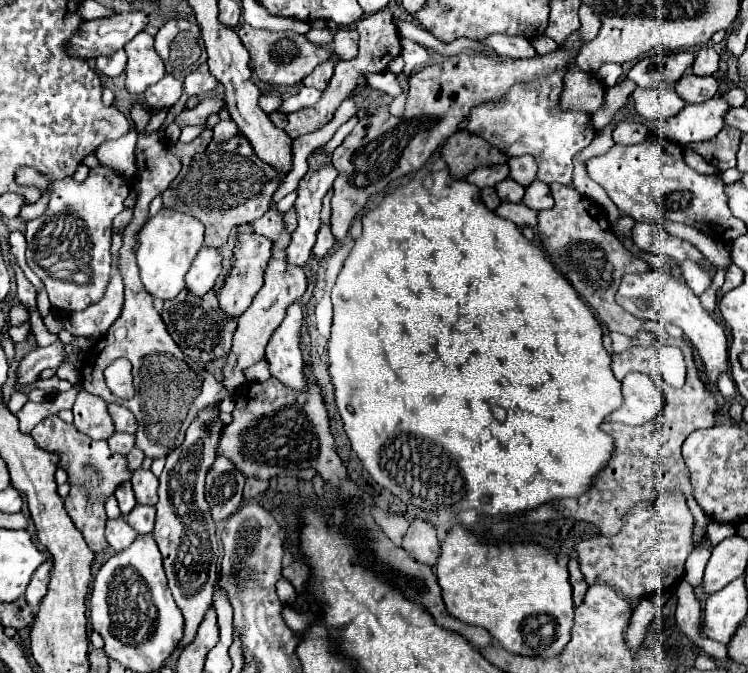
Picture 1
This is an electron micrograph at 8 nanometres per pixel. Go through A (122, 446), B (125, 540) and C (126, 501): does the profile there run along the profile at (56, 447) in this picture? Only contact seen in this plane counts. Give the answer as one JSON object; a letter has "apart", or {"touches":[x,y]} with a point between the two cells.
{"A":{"touches":[114,451]},"B":{"touches":[105,534]},"C":{"touches":[119,485]}}

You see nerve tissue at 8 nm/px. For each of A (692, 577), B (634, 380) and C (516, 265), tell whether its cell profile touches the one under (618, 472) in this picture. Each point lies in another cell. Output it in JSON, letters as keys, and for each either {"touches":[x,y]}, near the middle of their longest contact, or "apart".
{"A":{"touches":[701,544]},"B":{"touches":[659,412]},"C":{"touches":[598,473]}}

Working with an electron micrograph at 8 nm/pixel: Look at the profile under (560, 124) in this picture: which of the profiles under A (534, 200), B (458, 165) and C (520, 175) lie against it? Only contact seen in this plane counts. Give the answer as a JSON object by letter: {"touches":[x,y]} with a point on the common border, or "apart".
{"A":{"touches":[543,181]},"B":{"touches":[486,140]},"C":{"touches":[530,156]}}

